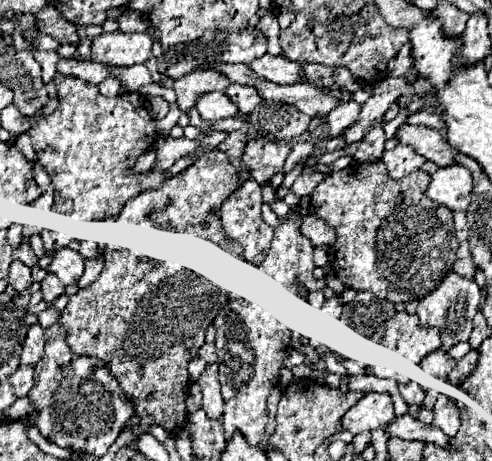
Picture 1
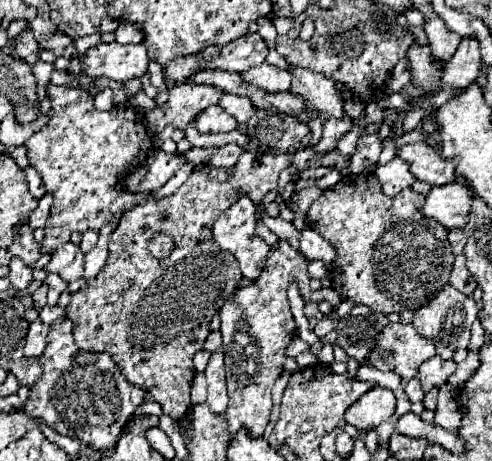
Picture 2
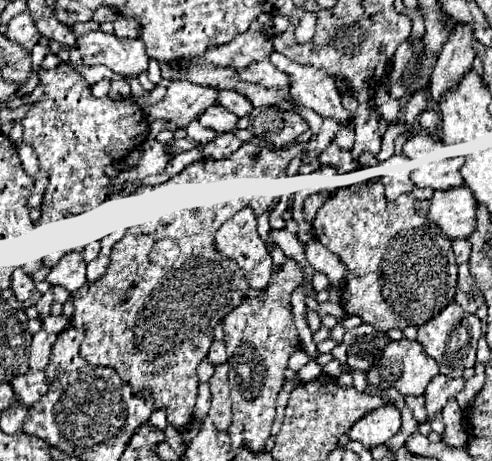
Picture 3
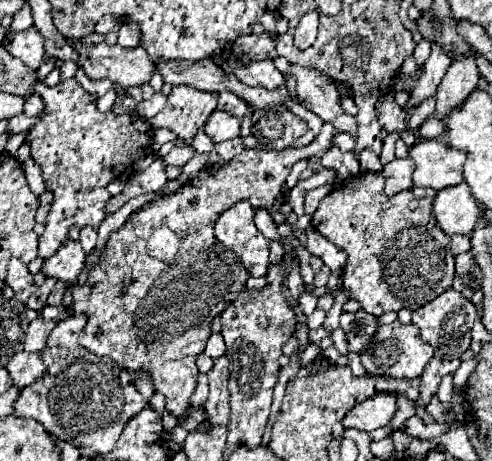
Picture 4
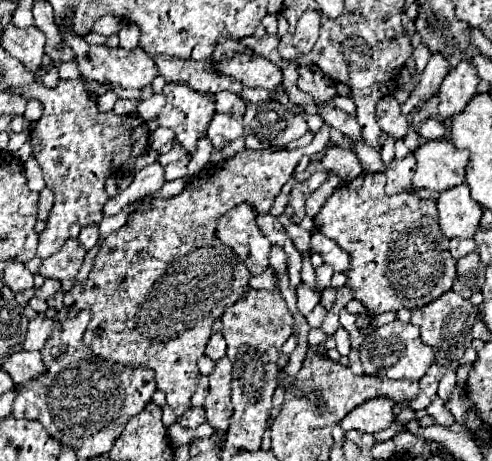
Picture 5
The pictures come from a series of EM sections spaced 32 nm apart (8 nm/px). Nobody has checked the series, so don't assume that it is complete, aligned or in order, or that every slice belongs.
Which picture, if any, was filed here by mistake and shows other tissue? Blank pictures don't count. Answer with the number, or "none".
none

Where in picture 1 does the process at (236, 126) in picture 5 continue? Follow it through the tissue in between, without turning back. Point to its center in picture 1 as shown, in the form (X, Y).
(215, 107)

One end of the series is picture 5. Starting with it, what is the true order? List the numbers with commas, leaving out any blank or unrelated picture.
5, 4, 3, 2, 1

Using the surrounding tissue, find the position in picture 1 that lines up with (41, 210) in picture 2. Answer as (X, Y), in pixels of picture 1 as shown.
(45, 201)

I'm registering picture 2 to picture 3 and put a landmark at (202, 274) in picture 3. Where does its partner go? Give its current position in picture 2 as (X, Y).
(200, 267)

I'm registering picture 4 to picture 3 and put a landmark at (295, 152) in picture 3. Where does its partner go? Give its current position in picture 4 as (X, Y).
(296, 156)

